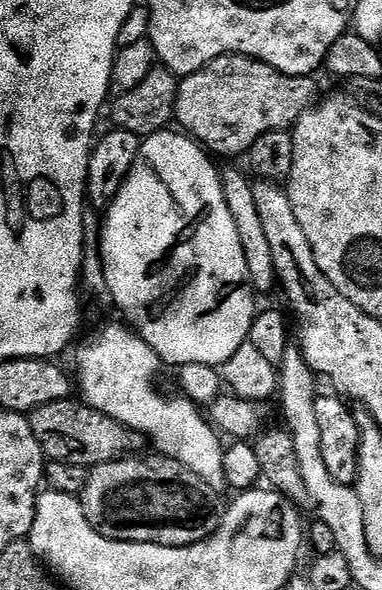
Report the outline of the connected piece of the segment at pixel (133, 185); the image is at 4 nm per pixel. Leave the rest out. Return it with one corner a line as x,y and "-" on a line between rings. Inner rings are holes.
170,131
154,132
142,140
140,150
136,154
136,162
132,162
132,170
128,174
124,186
120,186
120,194
116,194
116,198
109,208
105,209
104,219
101,221
104,278
107,279
108,290
111,291
113,307
118,307
126,315
125,323
133,328
140,338
144,338
144,342
148,342
148,346
152,346
152,350
156,350
159,361
163,365
203,364
218,368
224,362
228,362
228,358
232,358
232,354
236,354
236,350
240,350
240,346
244,346
249,341
256,315
256,307
254,308
256,293
254,285
250,282
244,246
240,246
240,233
236,230
236,222
232,222
232,213
228,211
228,202
224,202
219,165
213,164
215,161
212,159
211,153
207,152
198,141
190,139
181,131

